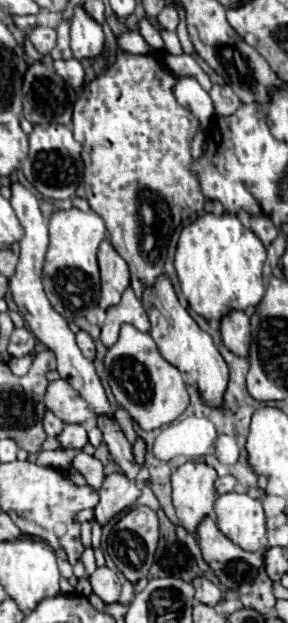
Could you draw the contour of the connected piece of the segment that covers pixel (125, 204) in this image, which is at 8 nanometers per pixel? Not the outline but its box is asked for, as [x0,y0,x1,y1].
[73,52,205,284]

